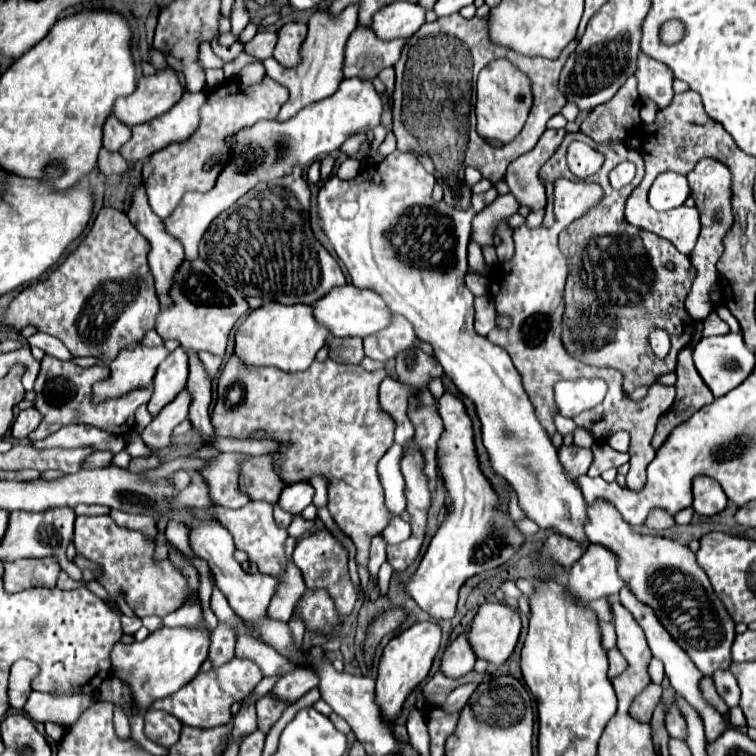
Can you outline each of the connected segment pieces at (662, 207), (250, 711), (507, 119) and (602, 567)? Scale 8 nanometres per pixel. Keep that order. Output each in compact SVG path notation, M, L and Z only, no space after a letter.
M663 173L655 179L649 189L649 205L657 211L667 211L681 207L689 197L687 179L679 173Z
M241 703L239 713L233 719L233 735L231 735L231 741L237 739L237 737L241 737L241 735L249 735L255 729L257 729L255 703Z
M495 59L489 63L481 73L476 82L477 99L475 103L476 130L481 137L499 139L503 143L513 141L519 131L523 129L529 109L533 105L533 91L529 77L513 67L507 59Z
M589 545L585 555L571 567L565 591L579 603L617 595L623 579L617 575L617 557L599 545Z

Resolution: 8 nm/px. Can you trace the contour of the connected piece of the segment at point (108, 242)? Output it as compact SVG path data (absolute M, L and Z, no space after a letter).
M103 207L93 221L91 231L79 243L67 259L51 271L43 281L25 287L19 297L9 305L5 323L21 331L27 325L35 325L63 341L63 345L73 353L73 357L99 357L103 363L111 363L117 353L135 341L141 341L149 329L155 329L155 317L159 313L159 299L153 287L153 275L149 275L149 241L141 239L141 233L133 227L123 211L113 207Z

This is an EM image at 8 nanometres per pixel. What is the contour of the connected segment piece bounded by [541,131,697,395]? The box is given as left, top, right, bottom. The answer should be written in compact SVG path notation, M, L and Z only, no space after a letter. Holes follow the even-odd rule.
M581 131L567 133L557 153L541 167L541 183L547 189L547 207L543 223L555 223L553 181L557 177L575 179L567 167L567 147L571 145L571 141L583 141L605 155L603 167L587 179L587 183L595 181L597 185L601 185L603 199L595 207L591 207L581 219L575 219L559 235L559 249L567 257L569 267L573 267L573 283L581 283L581 287L601 287L601 367L613 367L621 371L623 389L627 395L631 395L637 387L647 387L655 383L661 375L675 371L677 353L689 345L695 333L695 321L685 311L685 299L691 291L697 271L691 265L689 257L679 253L673 243L655 233L647 233L639 227L633 227L625 221L623 203L643 179L643 157L639 151L629 149L623 141L595 143ZM623 161L635 163L637 175L627 187L613 189L609 185L607 175L615 165ZM669 261L675 263L673 271L667 269ZM653 329L667 331L671 339L671 351L663 361L657 359L649 347L649 333Z

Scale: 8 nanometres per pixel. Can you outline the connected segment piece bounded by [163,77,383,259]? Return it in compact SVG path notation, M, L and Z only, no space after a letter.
M353 77L353 79L343 79L339 89L331 97L301 109L289 121L283 123L259 121L253 127L239 131L233 137L231 161L219 175L215 187L209 193L185 195L185 199L181 199L181 203L177 205L177 211L173 211L169 219L163 219L165 227L169 227L169 235L177 235L177 239L181 239L181 245L185 249L185 259L197 259L197 247L209 223L221 211L231 207L241 195L245 195L261 181L271 181L291 173L295 165L305 167L313 163L317 157L337 151L347 137L355 133L367 133L375 125L379 125L381 113L383 113L383 103L373 83Z

